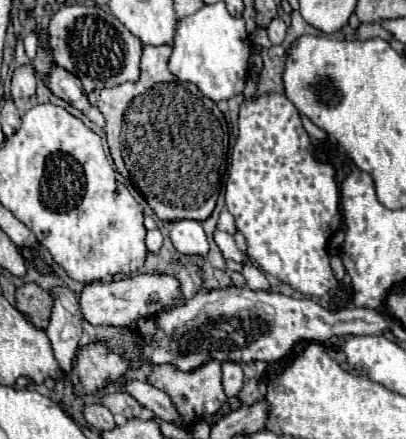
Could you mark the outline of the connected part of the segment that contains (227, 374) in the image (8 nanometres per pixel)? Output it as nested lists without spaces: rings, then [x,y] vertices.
[[[226,361],[226,363],[222,365],[222,383],[224,383],[226,397],[234,397],[234,395],[238,395],[238,391],[242,389],[242,383],[244,383],[242,367],[236,365],[236,363]]]

